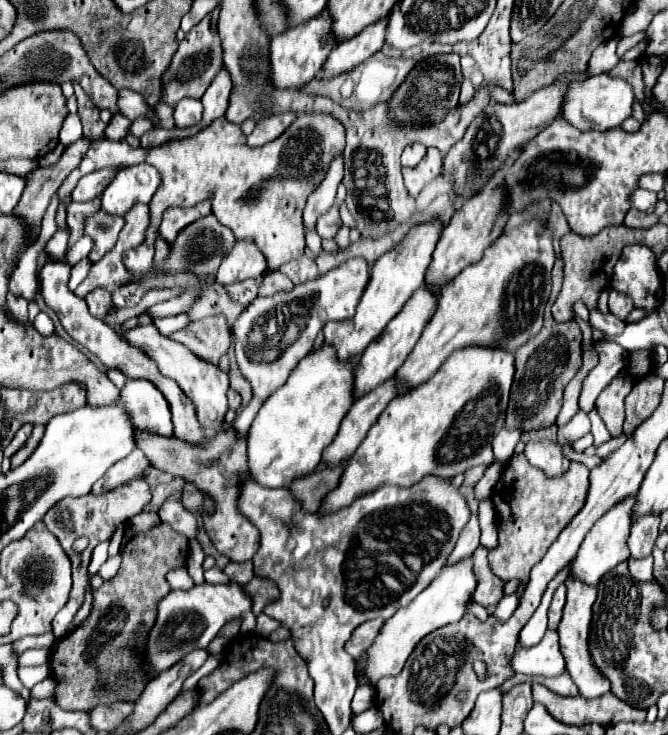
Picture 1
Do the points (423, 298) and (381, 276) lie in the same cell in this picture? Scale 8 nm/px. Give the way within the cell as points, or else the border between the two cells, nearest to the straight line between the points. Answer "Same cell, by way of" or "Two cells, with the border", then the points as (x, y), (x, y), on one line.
Two cells, with the border (360, 355), (383, 332), (383, 328), (399, 314), (405, 302), (424, 285)

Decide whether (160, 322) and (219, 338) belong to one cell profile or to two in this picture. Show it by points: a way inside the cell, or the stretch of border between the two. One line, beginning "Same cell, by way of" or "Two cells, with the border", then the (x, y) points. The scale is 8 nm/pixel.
Two cells, with the border (168, 336), (169, 334), (173, 334), (173, 332), (179, 332), (179, 330), (183, 330), (183, 328), (186, 328), (192, 321)

